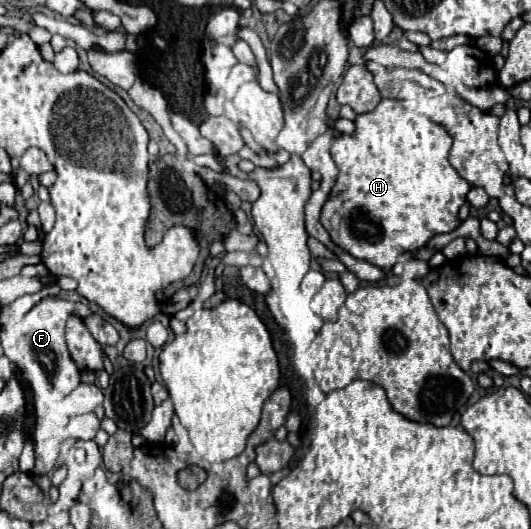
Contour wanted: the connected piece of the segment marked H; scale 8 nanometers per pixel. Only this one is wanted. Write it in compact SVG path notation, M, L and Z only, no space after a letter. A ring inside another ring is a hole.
M382 99L380 105L356 117L356 133L340 135L332 141L332 159L336 161L340 175L326 201L322 213L330 217L330 237L344 251L356 259L368 261L384 271L390 271L400 255L426 247L438 233L450 233L460 227L458 211L472 189L448 163L448 151L452 137L442 125L436 125L424 115L400 117L398 109L392 109L392 99Z

